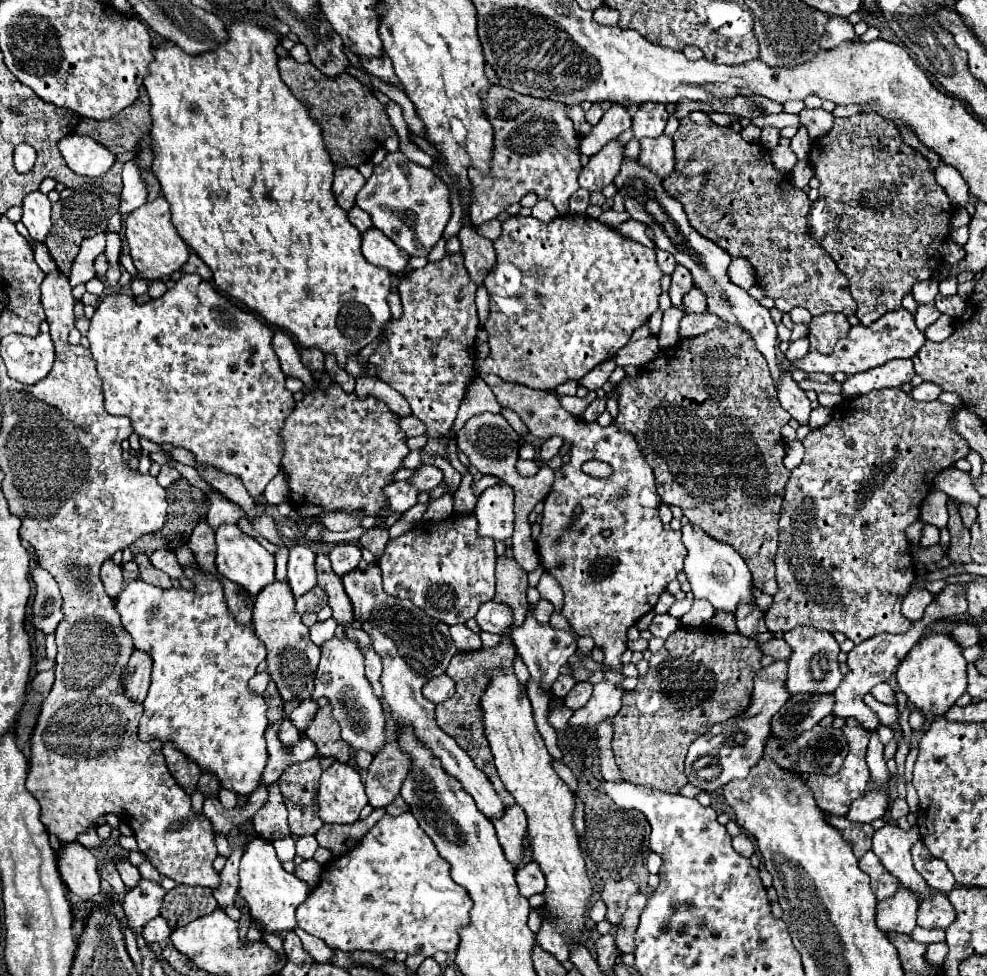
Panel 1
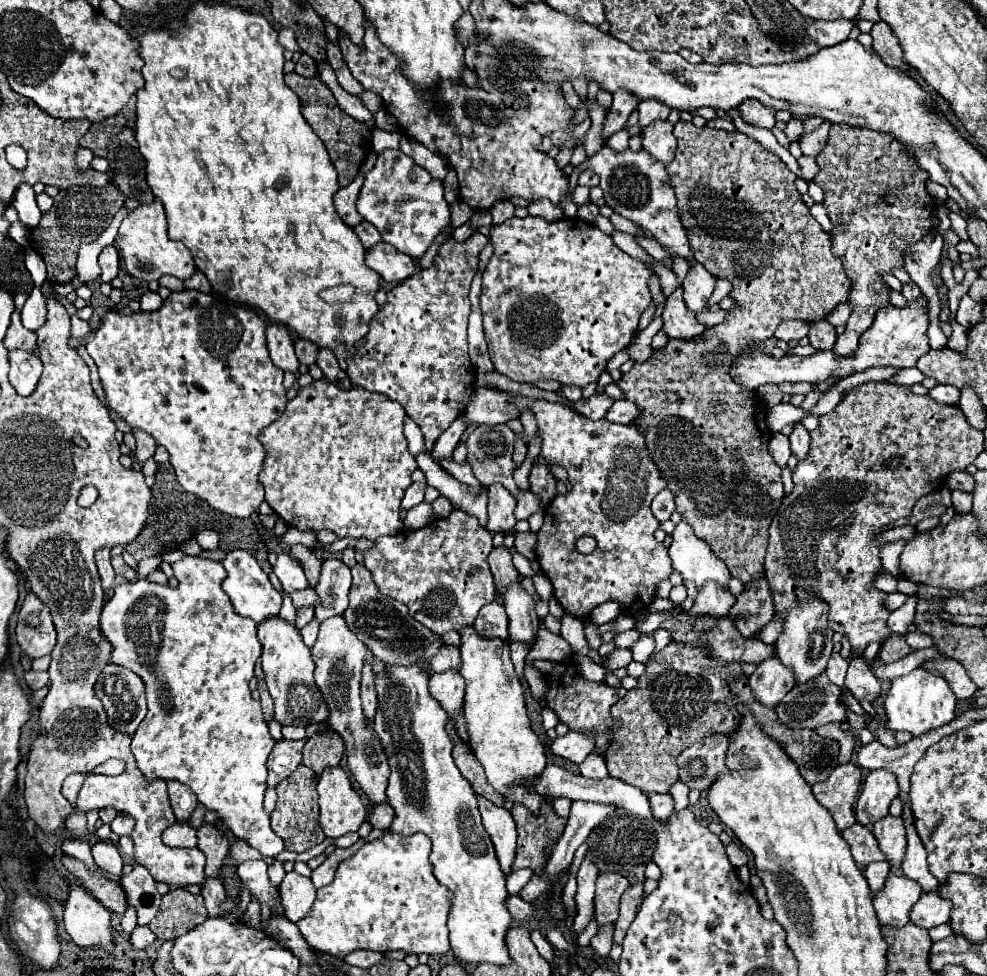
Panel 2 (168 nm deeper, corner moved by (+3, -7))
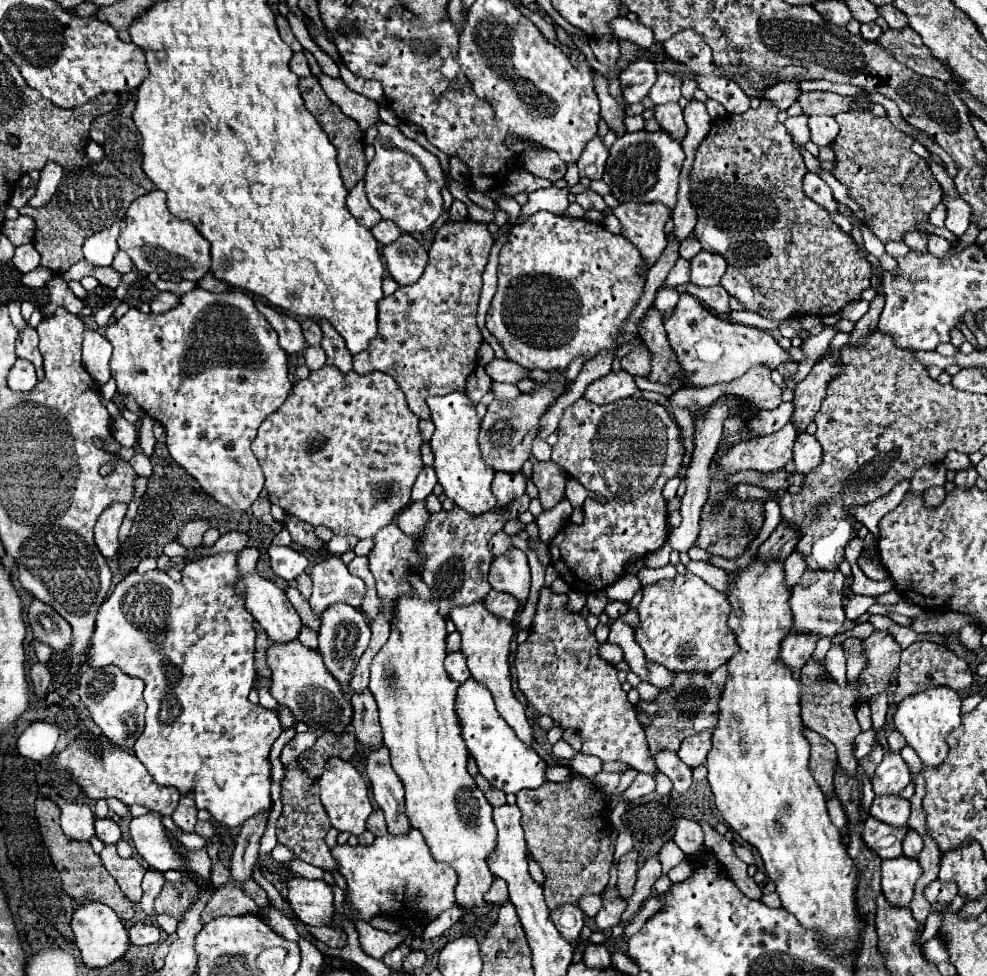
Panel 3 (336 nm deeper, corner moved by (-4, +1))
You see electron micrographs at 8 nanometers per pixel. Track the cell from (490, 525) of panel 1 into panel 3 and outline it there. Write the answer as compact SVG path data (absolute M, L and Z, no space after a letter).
M503 471L495 473L491 489L493 489L493 495L497 497L497 505L505 507L507 503L511 503L513 499L525 493L525 477L521 471L515 475L507 475Z

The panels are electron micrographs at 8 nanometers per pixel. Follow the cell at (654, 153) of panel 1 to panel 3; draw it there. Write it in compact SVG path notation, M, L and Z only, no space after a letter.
M665 103L655 107L655 119L661 123L661 129L665 129L673 139L681 141L687 133L687 125L683 121L683 109L679 103Z

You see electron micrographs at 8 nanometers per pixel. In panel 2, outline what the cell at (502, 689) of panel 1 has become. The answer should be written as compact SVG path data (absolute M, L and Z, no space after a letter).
M474 627L460 629L462 667L460 675L466 681L464 719L470 737L470 747L486 769L488 783L512 803L528 807L538 815L540 807L550 803L548 795L540 795L534 787L526 787L524 779L538 779L546 765L544 745L530 727L524 689L514 673L510 649L500 639L484 639L476 635Z

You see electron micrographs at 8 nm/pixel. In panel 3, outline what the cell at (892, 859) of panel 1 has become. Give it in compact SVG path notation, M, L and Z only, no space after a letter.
M899 795L875 797L869 807L869 815L887 825L903 827L907 825L907 819L909 819L909 801Z

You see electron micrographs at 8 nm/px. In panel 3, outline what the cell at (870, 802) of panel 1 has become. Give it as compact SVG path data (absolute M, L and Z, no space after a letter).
M884 728L878 733L878 739L883 746L884 755L883 761L875 769L873 791L875 795L899 795L901 789L911 783L911 771L899 753L893 753L887 749L887 736Z

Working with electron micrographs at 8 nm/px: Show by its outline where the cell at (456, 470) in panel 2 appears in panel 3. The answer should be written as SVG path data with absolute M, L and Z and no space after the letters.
M449 393L443 397L429 397L427 405L431 409L431 419L435 423L435 433L431 437L431 447L435 453L435 471L445 495L455 503L455 507L465 509L471 515L483 515L495 509L497 499L491 493L491 481L495 471L487 467L481 459L477 435L481 419L475 411L473 401L465 393Z

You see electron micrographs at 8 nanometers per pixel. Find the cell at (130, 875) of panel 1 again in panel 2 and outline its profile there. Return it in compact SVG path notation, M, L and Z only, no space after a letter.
M98 841L94 847L92 847L92 855L94 855L94 861L100 869L108 871L110 875L114 877L120 877L122 875L122 869L124 869L124 861L116 849L116 845L112 845L110 841Z

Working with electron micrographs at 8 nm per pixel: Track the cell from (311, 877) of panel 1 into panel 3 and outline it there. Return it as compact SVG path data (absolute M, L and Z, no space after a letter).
M301 877L291 879L287 901L305 925L331 925L333 891L325 881L309 881Z

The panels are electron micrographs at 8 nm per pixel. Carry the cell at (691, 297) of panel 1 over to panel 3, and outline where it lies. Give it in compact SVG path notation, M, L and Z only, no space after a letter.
M699 251L691 259L691 283L701 287L719 285L725 269L727 269L727 261L719 253Z

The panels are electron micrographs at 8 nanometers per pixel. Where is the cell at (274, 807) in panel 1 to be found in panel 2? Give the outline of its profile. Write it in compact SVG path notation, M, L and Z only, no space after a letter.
M306 739L300 741L276 741L268 757L268 781L266 787L274 789L282 779L286 779L302 763L302 747Z

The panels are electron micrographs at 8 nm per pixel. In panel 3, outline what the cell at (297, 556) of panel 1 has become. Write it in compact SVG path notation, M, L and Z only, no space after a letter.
M269 545L267 547L269 559L271 559L271 569L277 577L285 581L293 581L299 573L305 573L307 569L307 557L291 547L279 547L279 545Z

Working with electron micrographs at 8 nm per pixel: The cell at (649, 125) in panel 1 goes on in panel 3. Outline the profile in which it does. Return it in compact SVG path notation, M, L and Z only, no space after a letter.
M659 69L657 71L657 81L649 91L649 97L655 105L663 105L669 101L679 101L681 99L681 83L679 79L675 79L675 75L671 75L671 71L667 69Z

